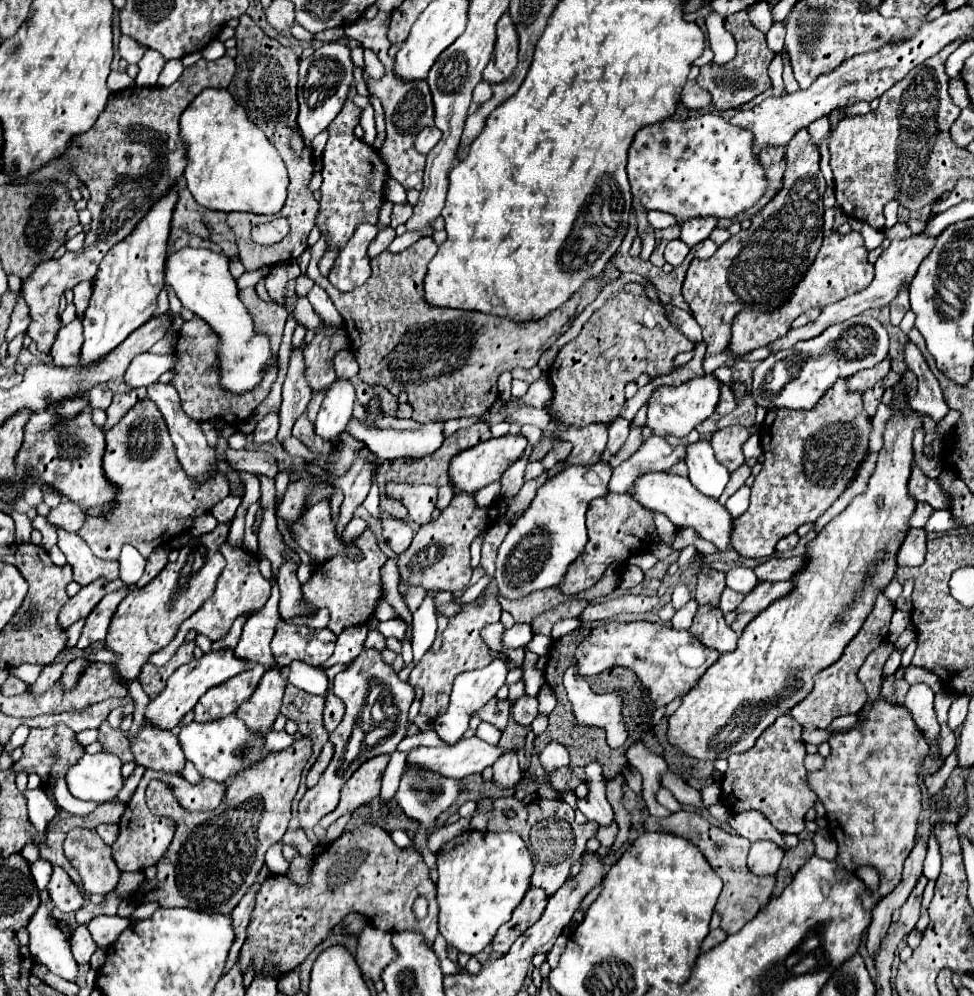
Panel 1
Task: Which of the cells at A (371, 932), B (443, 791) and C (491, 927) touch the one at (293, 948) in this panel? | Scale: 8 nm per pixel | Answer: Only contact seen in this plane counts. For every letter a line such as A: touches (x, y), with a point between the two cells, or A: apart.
A: touches (379, 928)
B: touches (424, 862)
C: touches (438, 908)

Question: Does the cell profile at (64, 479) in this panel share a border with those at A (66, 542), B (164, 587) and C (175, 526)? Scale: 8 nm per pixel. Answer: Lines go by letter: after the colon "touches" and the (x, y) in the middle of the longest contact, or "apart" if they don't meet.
A: apart
B: apart
C: touches (104, 473)

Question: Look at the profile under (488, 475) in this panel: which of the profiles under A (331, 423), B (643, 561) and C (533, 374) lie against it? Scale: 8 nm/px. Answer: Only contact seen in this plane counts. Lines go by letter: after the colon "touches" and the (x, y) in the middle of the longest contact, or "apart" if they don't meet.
A: apart
B: apart
C: apart

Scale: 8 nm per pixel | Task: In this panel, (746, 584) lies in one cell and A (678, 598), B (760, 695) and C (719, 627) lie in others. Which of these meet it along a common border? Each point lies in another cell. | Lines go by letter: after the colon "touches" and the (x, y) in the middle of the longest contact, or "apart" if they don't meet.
A: apart
B: apart
C: apart

